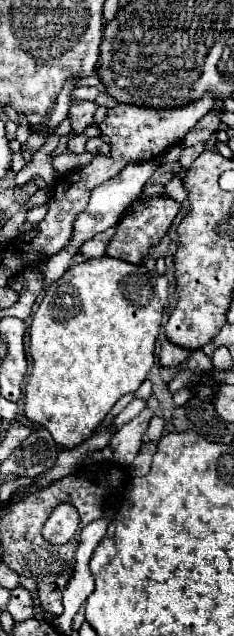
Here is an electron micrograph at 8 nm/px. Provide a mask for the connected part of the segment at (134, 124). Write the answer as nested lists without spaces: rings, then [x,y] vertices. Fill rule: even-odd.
[[[212,94],[202,96],[196,102],[190,102],[186,106],[180,108],[168,108],[168,110],[156,110],[156,108],[144,108],[144,106],[132,106],[132,104],[118,104],[114,108],[110,108],[106,112],[106,118],[98,124],[98,128],[110,136],[110,154],[100,154],[96,156],[88,166],[84,166],[78,172],[72,172],[66,176],[64,182],[60,182],[58,190],[50,200],[50,210],[46,214],[46,218],[38,224],[38,234],[36,238],[26,246],[26,256],[30,256],[30,260],[44,260],[52,254],[56,254],[58,250],[62,250],[62,246],[66,246],[66,242],[70,240],[72,234],[72,222],[76,218],[76,214],[80,214],[90,198],[90,192],[100,186],[102,182],[106,182],[108,178],[114,178],[120,174],[120,170],[132,162],[148,162],[154,160],[156,156],[160,156],[166,148],[178,144],[188,130],[192,130],[196,126],[196,122],[206,116],[216,104],[216,98]]]

